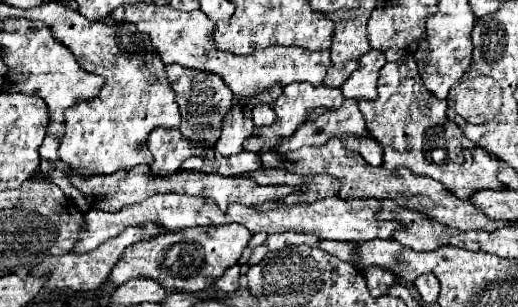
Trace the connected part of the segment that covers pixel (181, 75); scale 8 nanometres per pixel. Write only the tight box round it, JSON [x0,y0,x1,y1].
[167,65,233,143]

